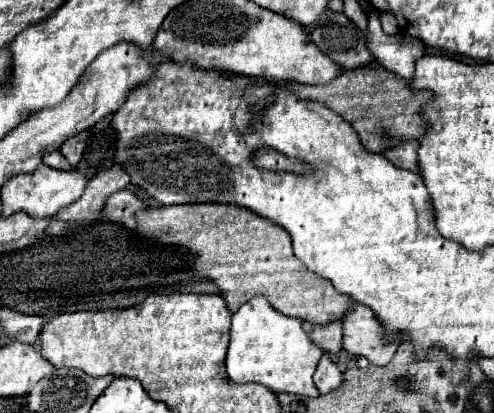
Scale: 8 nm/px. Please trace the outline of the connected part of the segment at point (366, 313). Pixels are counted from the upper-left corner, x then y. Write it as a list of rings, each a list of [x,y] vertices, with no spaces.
[[[354,304],[342,316],[344,350],[352,356],[364,356],[368,362],[384,366],[400,344],[384,342],[384,332],[374,312],[362,304]]]

